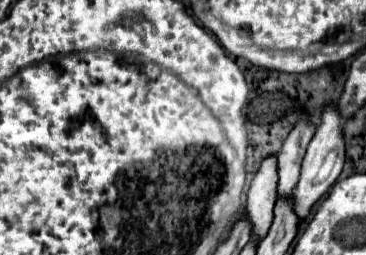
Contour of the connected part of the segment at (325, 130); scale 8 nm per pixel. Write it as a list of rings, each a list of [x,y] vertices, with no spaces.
[[[336,104],[326,106],[324,114],[322,114],[322,122],[306,150],[304,162],[302,162],[302,174],[300,180],[292,192],[292,210],[298,216],[298,222],[304,222],[310,212],[312,206],[326,194],[326,190],[336,182],[336,178],[342,172],[342,164],[344,164],[344,138],[342,138],[342,118],[338,114]]]

